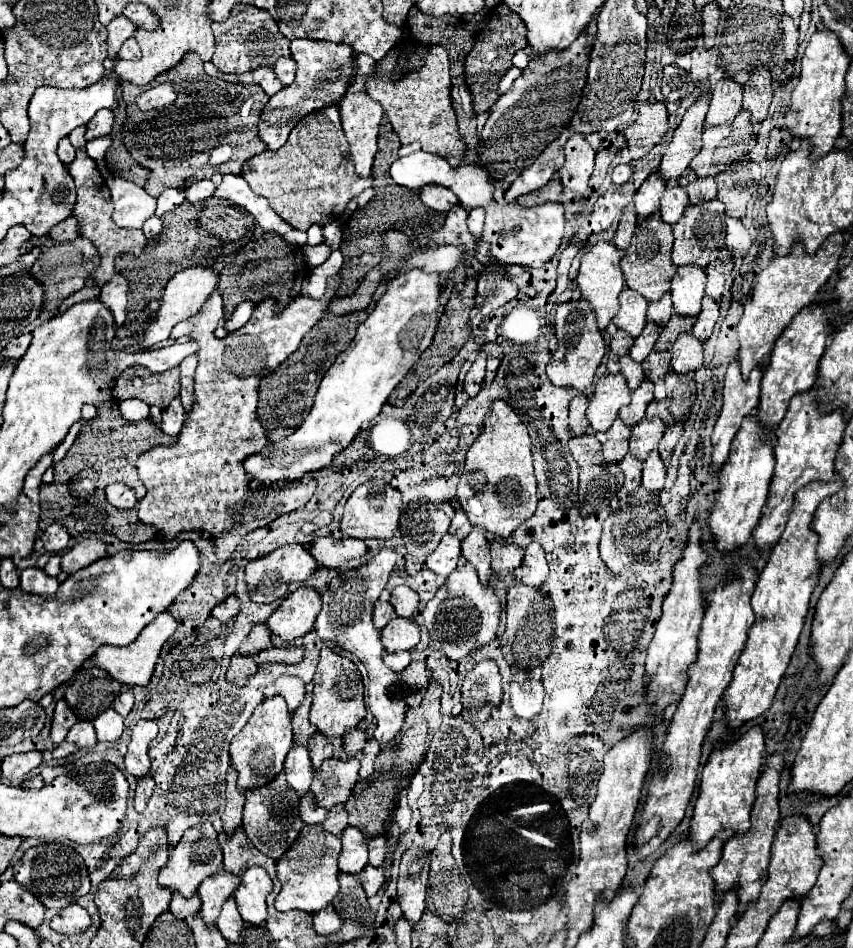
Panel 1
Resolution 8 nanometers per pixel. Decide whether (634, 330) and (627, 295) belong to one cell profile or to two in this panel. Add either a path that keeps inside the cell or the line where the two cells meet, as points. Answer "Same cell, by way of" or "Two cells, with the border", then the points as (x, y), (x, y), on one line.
Same cell, by way of (624, 301)

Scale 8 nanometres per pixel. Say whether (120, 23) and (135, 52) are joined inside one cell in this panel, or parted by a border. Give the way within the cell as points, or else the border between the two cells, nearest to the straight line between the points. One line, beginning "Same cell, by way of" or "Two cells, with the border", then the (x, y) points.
Two cells, with the border (118, 59), (118, 53), (121, 49), (121, 46), (123, 46), (123, 44), (129, 38), (135, 36)

